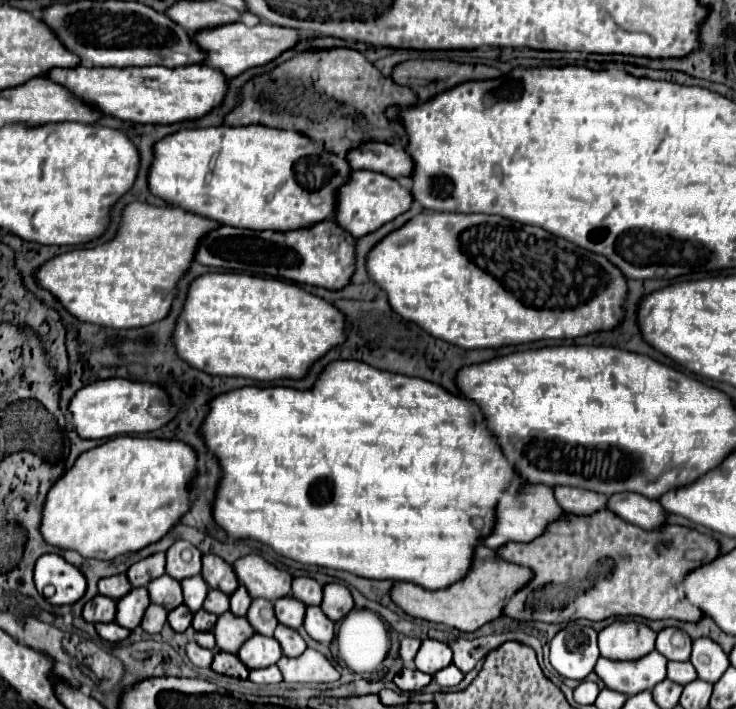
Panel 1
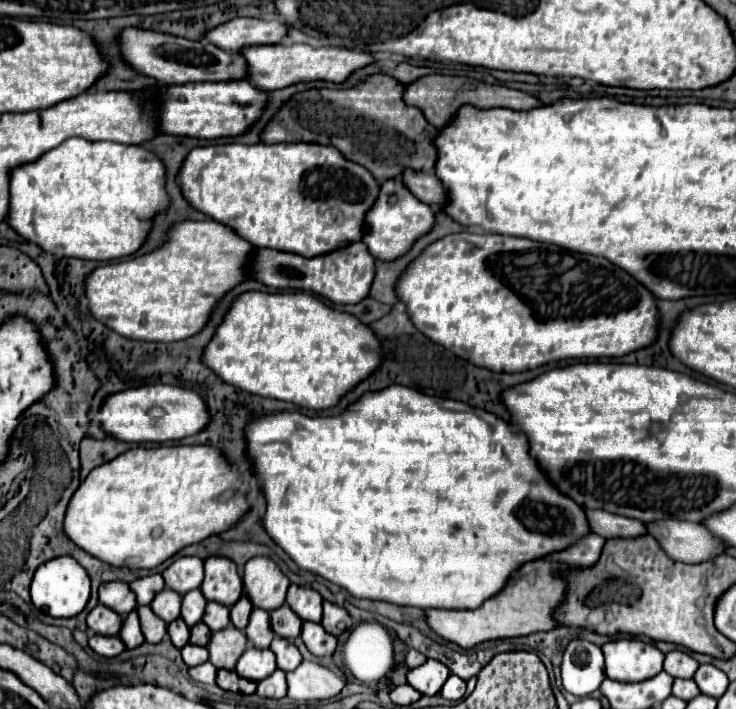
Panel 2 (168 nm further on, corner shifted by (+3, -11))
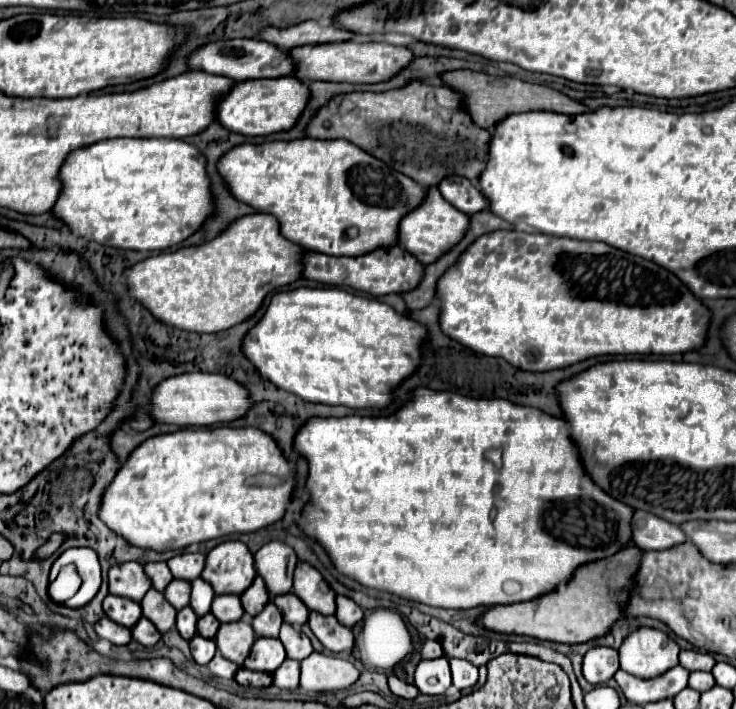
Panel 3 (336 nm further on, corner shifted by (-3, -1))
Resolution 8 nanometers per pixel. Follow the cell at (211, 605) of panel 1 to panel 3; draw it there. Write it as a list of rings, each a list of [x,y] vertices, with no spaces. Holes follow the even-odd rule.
[[[217,595],[211,607],[211,613],[221,621],[221,623],[233,623],[243,619],[245,609],[241,605],[239,595]]]

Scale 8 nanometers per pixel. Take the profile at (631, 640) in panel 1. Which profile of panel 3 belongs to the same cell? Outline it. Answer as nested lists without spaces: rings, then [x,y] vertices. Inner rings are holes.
[[[641,627],[631,633],[619,649],[621,669],[641,679],[659,677],[671,667],[679,665],[679,651],[679,645],[669,639],[667,633]],[[665,641],[667,647],[663,645]]]

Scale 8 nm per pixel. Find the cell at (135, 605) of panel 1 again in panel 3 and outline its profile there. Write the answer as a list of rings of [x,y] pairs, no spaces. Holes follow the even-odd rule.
[[[141,617],[141,621],[137,621],[137,625],[131,629],[131,633],[133,633],[133,639],[145,647],[153,647],[161,639],[161,633],[157,631],[157,627],[151,621],[147,621],[145,617]]]

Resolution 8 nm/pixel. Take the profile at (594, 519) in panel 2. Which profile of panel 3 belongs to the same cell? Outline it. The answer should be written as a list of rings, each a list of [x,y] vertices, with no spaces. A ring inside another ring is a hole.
[[[635,511],[633,515],[633,541],[637,547],[647,551],[671,549],[689,541],[685,531],[679,525],[673,525],[653,513]]]

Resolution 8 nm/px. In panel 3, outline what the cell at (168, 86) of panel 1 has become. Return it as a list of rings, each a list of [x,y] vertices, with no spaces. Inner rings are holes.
[[[293,75],[279,79],[265,79],[265,81],[243,81],[237,83],[219,103],[217,121],[229,131],[251,137],[281,133],[289,131],[297,123],[309,99],[311,99],[309,87]]]

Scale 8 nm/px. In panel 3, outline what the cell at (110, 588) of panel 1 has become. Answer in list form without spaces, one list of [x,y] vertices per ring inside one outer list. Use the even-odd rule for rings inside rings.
[[[137,561],[113,565],[109,569],[109,593],[141,601],[151,589],[151,579],[145,575],[143,565]]]

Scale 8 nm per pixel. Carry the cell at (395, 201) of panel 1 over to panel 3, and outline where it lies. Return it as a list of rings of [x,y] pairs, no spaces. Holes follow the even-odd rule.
[[[431,187],[425,203],[401,219],[399,245],[405,247],[409,253],[413,253],[421,263],[429,265],[429,263],[435,263],[447,251],[451,251],[465,237],[467,229],[469,229],[469,215],[461,213],[451,203],[447,203],[439,195],[437,187]]]

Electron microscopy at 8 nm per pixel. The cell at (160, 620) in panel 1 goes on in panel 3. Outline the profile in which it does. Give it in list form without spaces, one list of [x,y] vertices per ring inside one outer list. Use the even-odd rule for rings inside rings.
[[[149,589],[141,601],[141,607],[143,607],[143,617],[147,617],[161,633],[167,633],[175,625],[177,611],[163,597],[163,593]]]

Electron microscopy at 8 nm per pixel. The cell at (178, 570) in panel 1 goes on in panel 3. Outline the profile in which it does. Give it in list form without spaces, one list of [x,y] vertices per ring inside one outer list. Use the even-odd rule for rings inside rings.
[[[181,553],[181,555],[175,555],[173,559],[169,559],[167,565],[169,565],[175,579],[193,581],[201,575],[201,569],[205,565],[205,555],[201,555],[201,553]]]

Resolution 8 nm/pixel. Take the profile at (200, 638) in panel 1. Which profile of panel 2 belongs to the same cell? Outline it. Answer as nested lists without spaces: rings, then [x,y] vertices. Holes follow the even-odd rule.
[[[187,643],[187,645],[181,649],[181,653],[183,653],[183,661],[185,661],[189,667],[199,665],[199,663],[205,663],[205,661],[209,659],[209,651],[207,651],[207,647],[191,645],[191,643]]]

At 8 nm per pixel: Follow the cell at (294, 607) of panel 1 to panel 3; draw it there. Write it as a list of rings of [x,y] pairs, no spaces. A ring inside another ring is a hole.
[[[295,593],[277,595],[277,597],[273,597],[273,603],[281,611],[285,623],[291,623],[291,625],[303,625],[303,623],[307,623],[309,609],[303,605],[303,601]]]

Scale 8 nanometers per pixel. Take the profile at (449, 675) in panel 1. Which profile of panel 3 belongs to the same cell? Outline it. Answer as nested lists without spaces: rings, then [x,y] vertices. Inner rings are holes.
[[[449,659],[449,665],[451,665],[451,673],[453,673],[453,685],[457,689],[469,689],[477,683],[479,671],[473,663],[469,663],[465,659]]]

